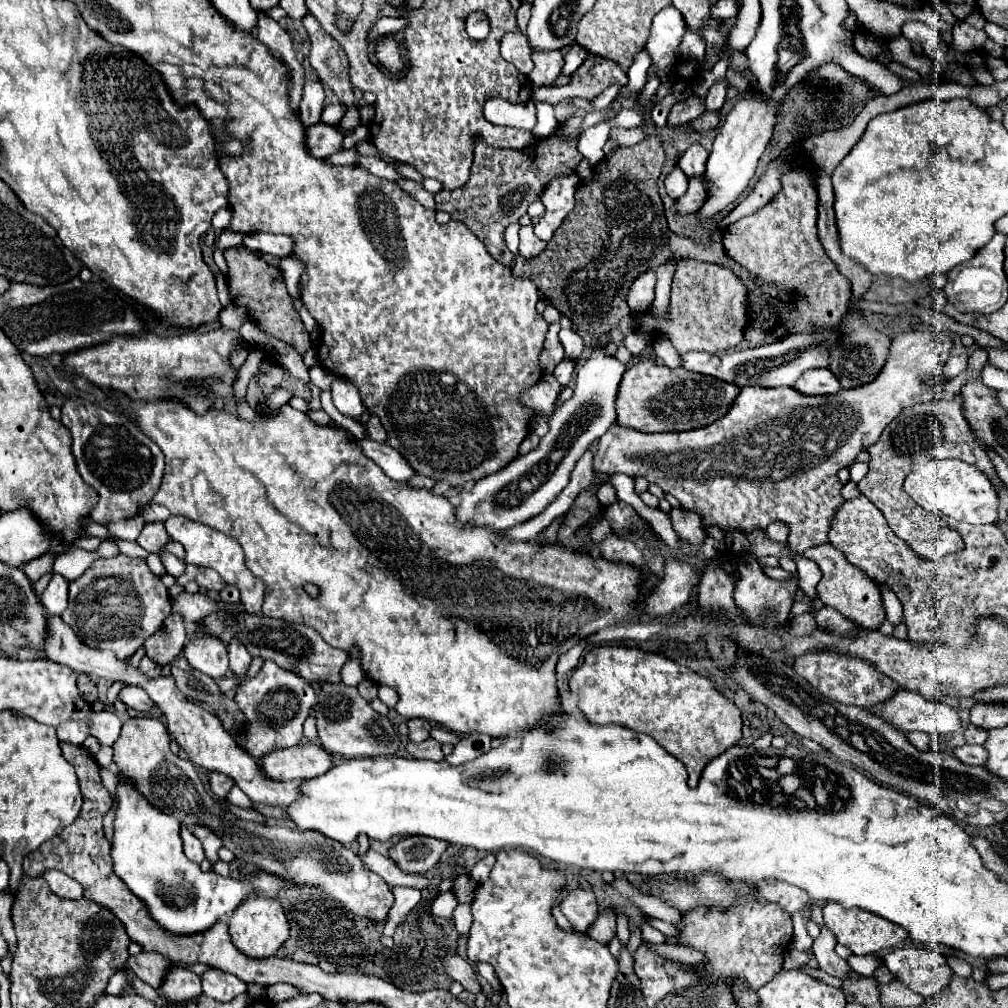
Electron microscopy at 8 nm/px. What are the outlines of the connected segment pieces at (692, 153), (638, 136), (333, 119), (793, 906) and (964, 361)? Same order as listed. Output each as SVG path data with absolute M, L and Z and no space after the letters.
M692 144L684 152L684 156L680 158L680 168L684 170L684 174L688 178L696 178L696 176L702 176L704 174L706 160L708 160L708 152L700 144Z
M612 128L608 138L618 142L620 146L634 146L640 140L644 140L646 136L648 136L648 132L644 128Z
M341 103L327 105L321 114L321 121L330 125L338 124L346 110L347 107Z
M760 882L756 884L756 890L762 900L780 904L780 908L790 916L808 904L806 892L786 882Z
M950 356L948 362L940 368L940 374L944 376L944 380L946 378L950 380L950 378L958 376L966 366L968 366L968 356Z

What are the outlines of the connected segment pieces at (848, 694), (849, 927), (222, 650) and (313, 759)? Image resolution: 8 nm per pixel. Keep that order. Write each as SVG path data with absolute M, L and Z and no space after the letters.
M808 652L806 656L800 656L794 662L794 670L802 678L810 680L814 688L818 688L824 696L834 698L836 702L844 704L856 704L862 708L872 708L874 704L880 704L888 700L896 690L896 682L884 676L882 672L874 670L874 666L864 664L864 660L858 660L854 656L844 654L820 654L820 652Z
M828 902L824 906L824 922L834 932L838 942L848 946L852 950L852 954L858 954L858 956L874 954L874 952L884 950L884 948L894 948L896 944L900 944L908 938L908 932L902 926L888 922L886 918L880 918L878 914L872 914L868 910L842 908L842 904L838 904L838 902Z
M196 632L188 638L188 644L182 656L194 670L200 670L214 680L224 678L228 672L226 644L222 644L218 638L202 636Z
M298 744L268 752L258 764L272 780L308 780L332 768L332 754L316 744Z

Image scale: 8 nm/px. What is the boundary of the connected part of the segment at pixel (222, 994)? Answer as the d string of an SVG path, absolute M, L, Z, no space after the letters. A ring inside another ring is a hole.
M214 968L206 970L200 978L202 978L202 992L220 1002L230 1002L238 994L248 992L248 986L242 980L222 970L214 970Z

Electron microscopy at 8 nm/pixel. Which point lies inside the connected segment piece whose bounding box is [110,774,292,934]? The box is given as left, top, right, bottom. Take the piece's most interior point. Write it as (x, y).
(147, 855)

